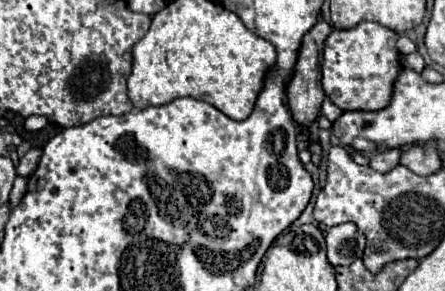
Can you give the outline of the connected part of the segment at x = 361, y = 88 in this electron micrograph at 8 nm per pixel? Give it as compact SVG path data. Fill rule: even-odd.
M361 22L353 30L333 30L325 42L323 60L323 90L325 96L341 110L375 112L389 106L393 96L393 84L401 72L401 60L397 50L399 34L377 24Z

